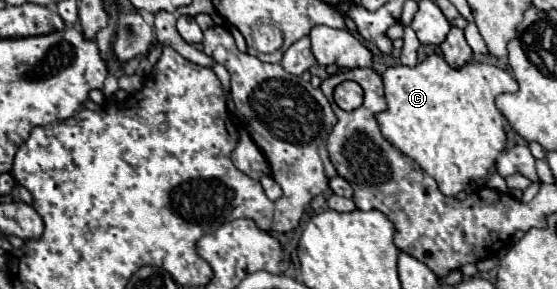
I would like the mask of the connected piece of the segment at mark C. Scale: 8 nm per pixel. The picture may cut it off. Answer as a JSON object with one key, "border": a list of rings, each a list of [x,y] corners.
{"border":[[[433,52],[413,68],[401,64],[387,68],[387,72],[383,74],[383,82],[389,106],[387,112],[377,114],[377,122],[383,130],[383,136],[405,156],[413,158],[427,174],[431,174],[445,196],[457,196],[471,182],[483,178],[495,164],[497,156],[505,150],[507,120],[503,118],[503,114],[499,114],[495,106],[495,96],[501,92],[519,90],[519,84],[507,70],[481,62],[467,62],[459,68],[453,68],[443,60],[441,54]]]}

